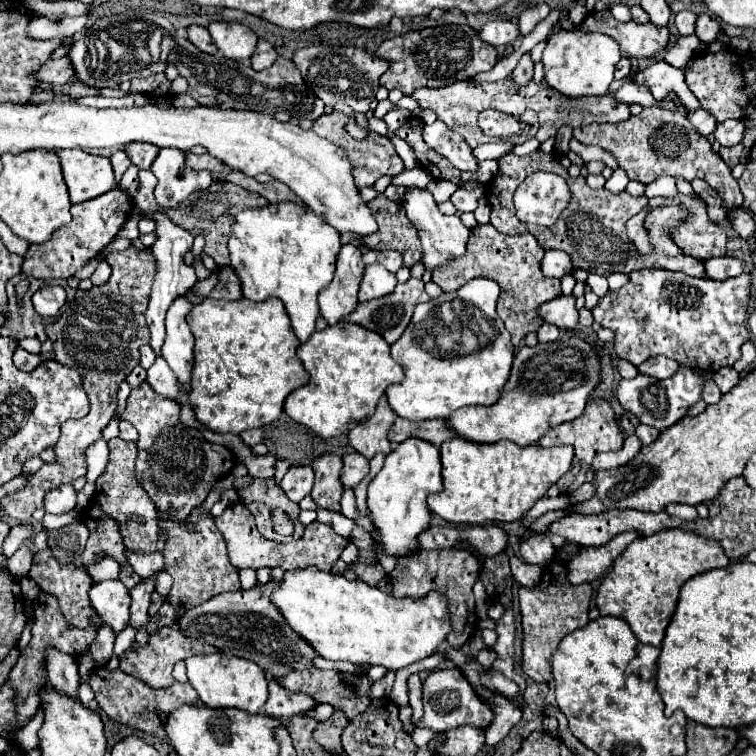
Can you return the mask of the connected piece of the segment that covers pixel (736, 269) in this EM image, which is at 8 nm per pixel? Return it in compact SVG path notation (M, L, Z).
M729 255L713 257L713 259L705 261L705 271L707 271L709 279L725 281L729 277L743 273L743 261L739 257L729 257Z

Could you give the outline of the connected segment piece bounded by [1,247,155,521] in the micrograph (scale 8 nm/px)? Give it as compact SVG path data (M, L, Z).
M135 247L111 251L107 253L107 263L113 269L109 281L101 287L91 287L89 291L77 291L75 299L63 307L59 321L47 325L47 335L55 343L55 361L79 371L89 395L91 411L77 421L63 423L61 437L53 447L55 461L45 463L23 491L1 499L1 509L13 519L29 521L31 513L37 507L43 507L47 491L59 487L61 483L73 483L77 477L87 473L85 451L91 443L103 437L103 429L109 425L117 407L119 383L139 363L139 347L150 338L143 313L155 275L155 259L151 251L137 251Z

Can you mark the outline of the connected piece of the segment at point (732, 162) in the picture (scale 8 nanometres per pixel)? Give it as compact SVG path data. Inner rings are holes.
M735 145L735 147L721 147L719 149L719 155L723 157L723 161L727 161L729 167L735 167L739 163L739 157L743 153L743 145Z

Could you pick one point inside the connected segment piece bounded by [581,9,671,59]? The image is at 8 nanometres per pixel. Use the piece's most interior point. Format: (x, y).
(637, 41)

